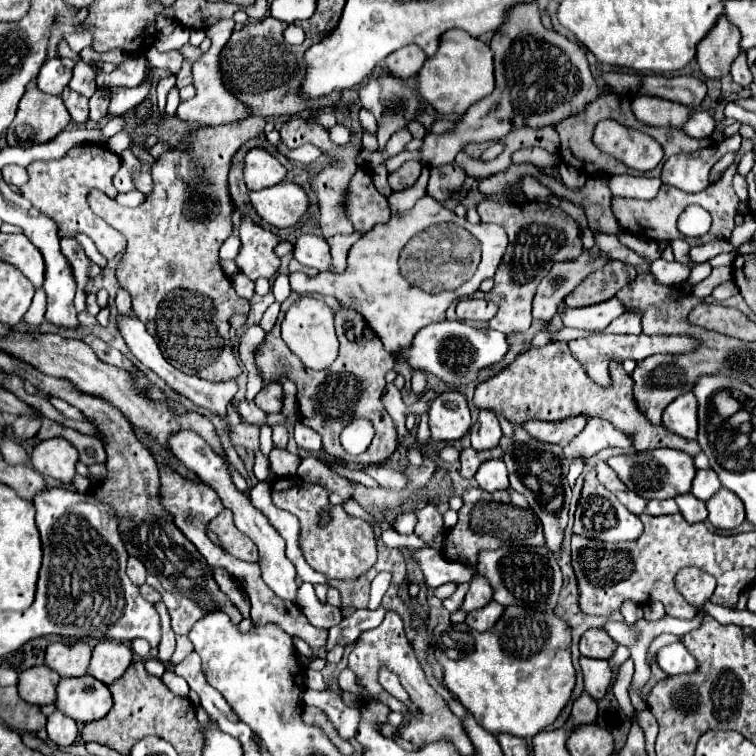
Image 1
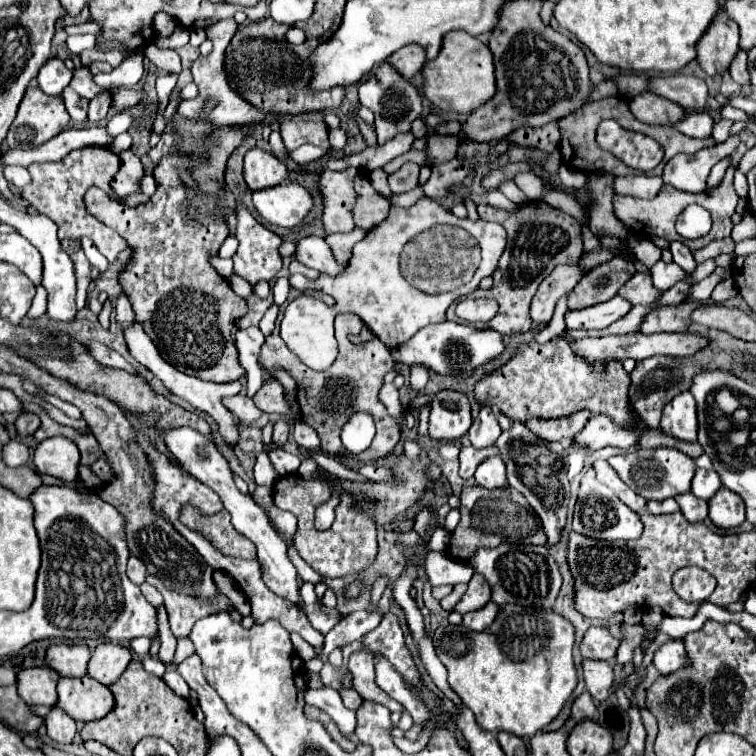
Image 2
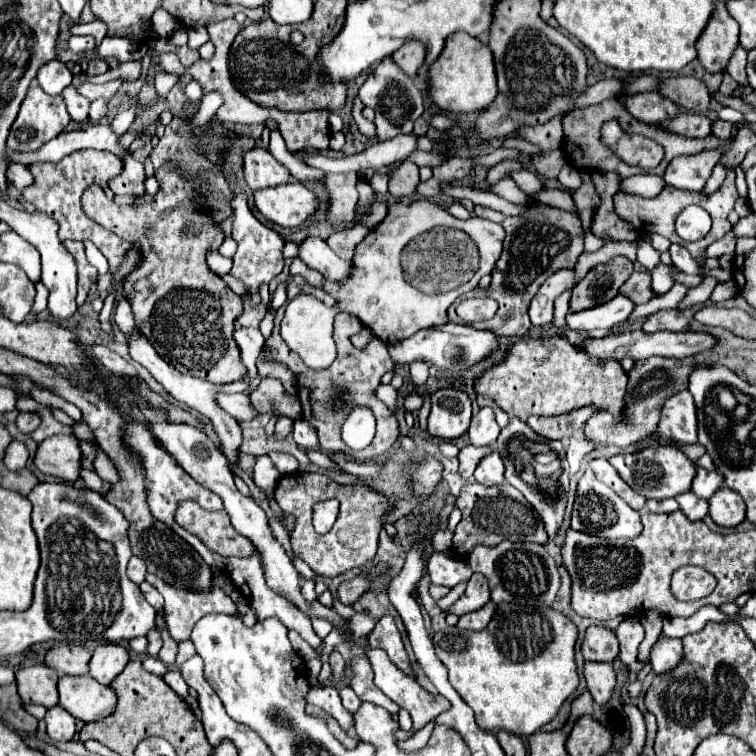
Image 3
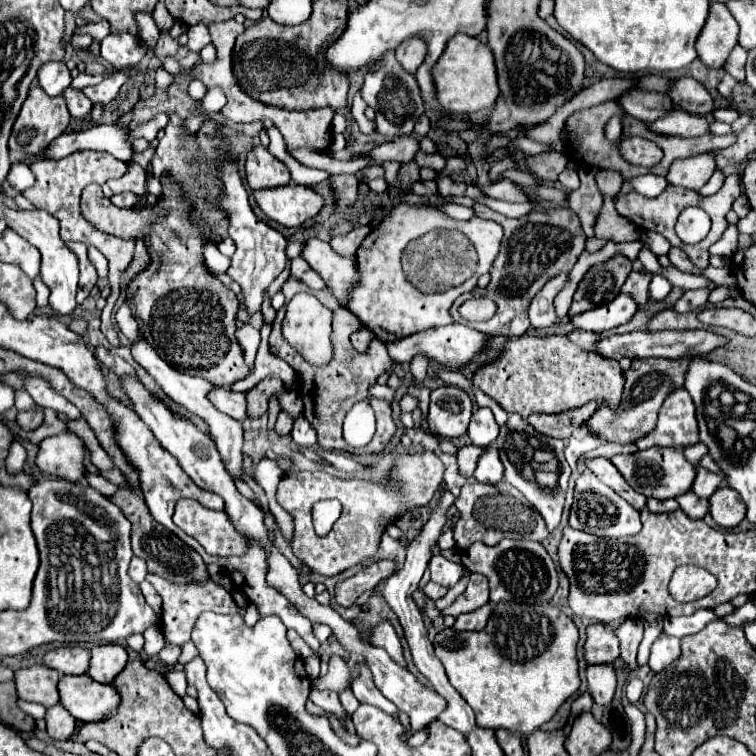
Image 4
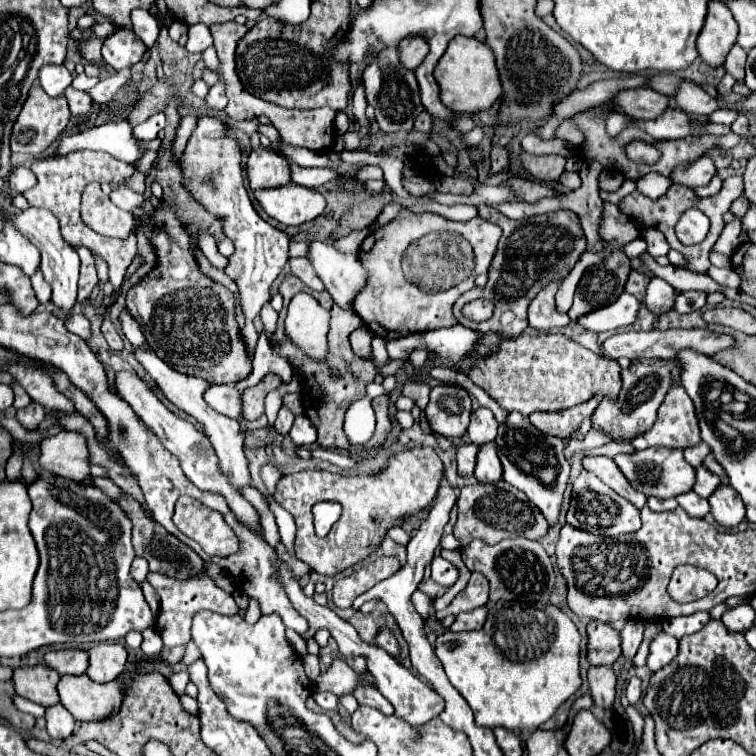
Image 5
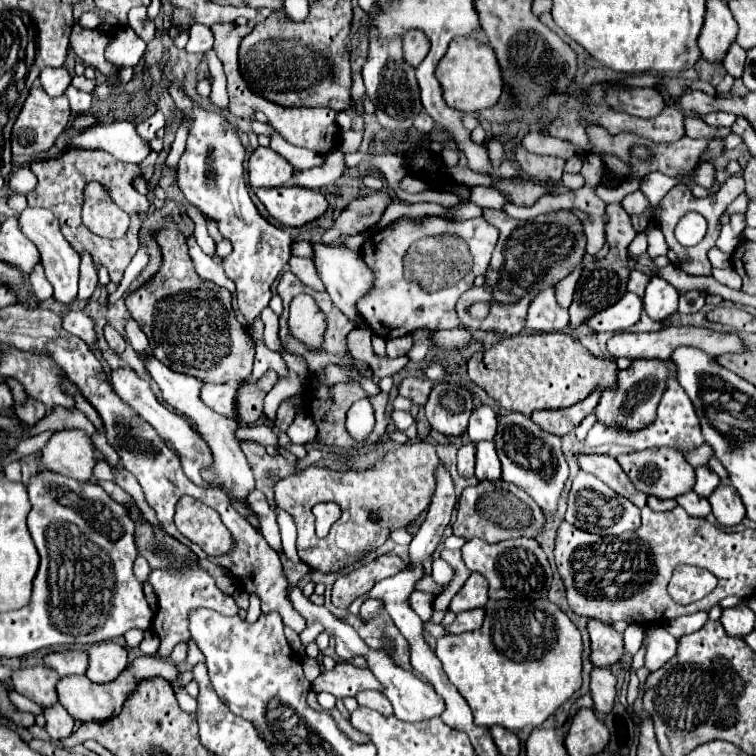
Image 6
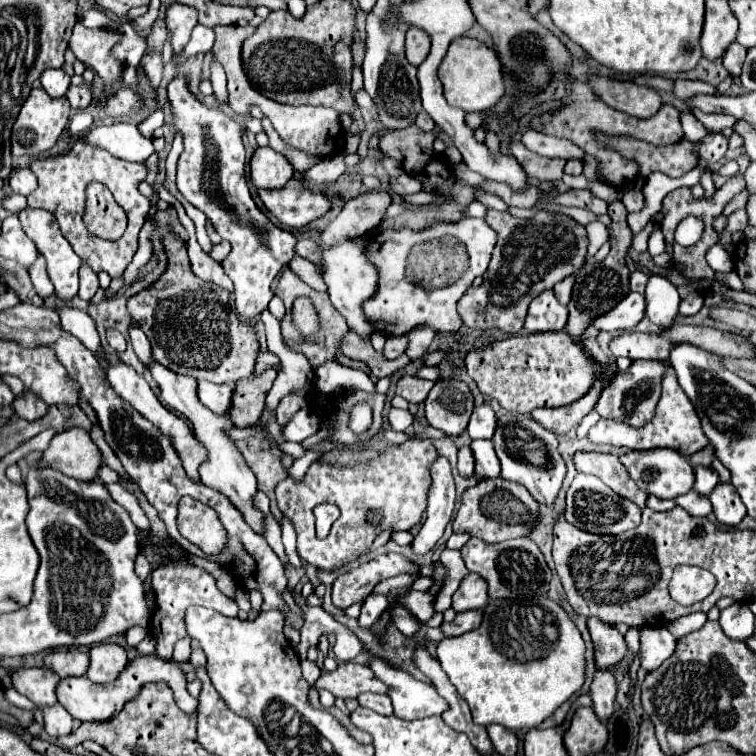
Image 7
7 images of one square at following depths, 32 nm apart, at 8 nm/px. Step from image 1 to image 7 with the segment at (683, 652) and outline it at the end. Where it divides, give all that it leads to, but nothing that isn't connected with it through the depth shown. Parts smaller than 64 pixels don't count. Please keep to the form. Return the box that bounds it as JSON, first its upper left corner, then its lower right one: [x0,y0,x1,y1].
[640,628,676,670]

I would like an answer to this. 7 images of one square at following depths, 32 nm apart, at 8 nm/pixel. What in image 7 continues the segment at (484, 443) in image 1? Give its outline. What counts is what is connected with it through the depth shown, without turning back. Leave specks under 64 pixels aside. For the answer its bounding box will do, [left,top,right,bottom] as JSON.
[468,404,496,440]

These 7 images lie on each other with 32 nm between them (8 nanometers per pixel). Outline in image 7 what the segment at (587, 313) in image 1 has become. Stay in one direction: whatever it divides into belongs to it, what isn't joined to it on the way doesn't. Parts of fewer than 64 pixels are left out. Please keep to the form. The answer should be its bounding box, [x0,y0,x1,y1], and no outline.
[594,292,646,330]

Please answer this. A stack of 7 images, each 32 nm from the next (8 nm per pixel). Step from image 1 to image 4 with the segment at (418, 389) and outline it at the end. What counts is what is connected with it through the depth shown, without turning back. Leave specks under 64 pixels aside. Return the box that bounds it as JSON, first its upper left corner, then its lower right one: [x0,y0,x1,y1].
[410,354,428,382]

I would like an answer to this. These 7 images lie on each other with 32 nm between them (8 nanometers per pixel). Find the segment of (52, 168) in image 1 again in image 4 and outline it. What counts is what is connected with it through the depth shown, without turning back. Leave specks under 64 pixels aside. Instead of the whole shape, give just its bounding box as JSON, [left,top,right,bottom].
[24,152,134,294]

